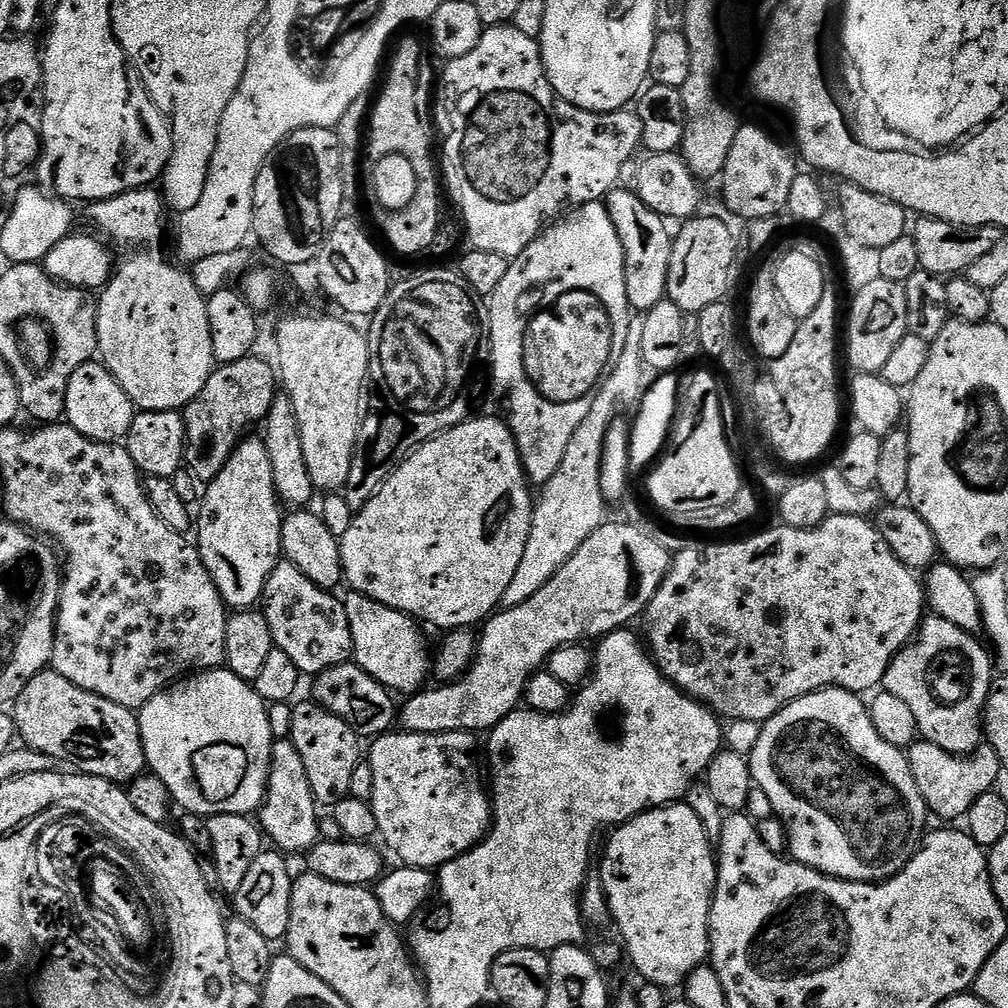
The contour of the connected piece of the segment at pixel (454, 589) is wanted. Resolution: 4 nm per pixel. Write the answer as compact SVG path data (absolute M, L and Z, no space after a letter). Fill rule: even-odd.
M478 416L465 419L463 424L454 426L420 445L408 459L403 460L392 471L392 475L384 481L383 486L374 494L374 498L370 498L366 506L358 509L353 515L356 517L349 522L344 536L342 532L339 537L340 557L344 563L344 580L352 583L351 587L355 591L413 618L419 618L421 621L429 620L434 627L444 628L443 630L471 629L473 627L471 624L479 625L501 607L502 594L506 594L506 586L510 586L510 581L514 579L518 562L522 562L522 553L526 550L526 542L530 538L534 492L529 485L528 477L524 474L524 467L520 461L518 446L514 442L512 431L503 419L495 420L492 416Z

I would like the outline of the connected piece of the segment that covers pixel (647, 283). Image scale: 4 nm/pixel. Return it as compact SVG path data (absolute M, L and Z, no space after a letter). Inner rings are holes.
M617 186L606 197L608 217L620 239L624 255L624 277L626 278L626 298L629 309L637 313L649 312L668 294L670 274L670 254L672 253L673 233L668 233L669 225L665 217L659 216L646 202L642 202L635 191Z

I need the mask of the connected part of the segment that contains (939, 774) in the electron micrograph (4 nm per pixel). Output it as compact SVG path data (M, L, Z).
M922 738L909 745L906 755L925 809L944 820L942 822L967 817L970 806L996 786L1003 771L997 752L987 742L981 743L968 757L957 757Z

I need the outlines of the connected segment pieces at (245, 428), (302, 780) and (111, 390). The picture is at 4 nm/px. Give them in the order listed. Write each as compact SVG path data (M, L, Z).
M249 354L238 358L238 362L230 362L213 367L206 386L183 409L182 415L186 426L186 444L184 445L184 464L201 482L214 479L226 466L230 454L240 444L242 436L253 431L268 416L270 406L278 395L278 372L264 360L259 360L256 354Z
M288 738L277 739L275 743L273 743L273 746L272 746L272 761L270 762L270 774L268 775L268 795L264 797L264 805L261 806L260 811L258 813L258 823L265 837L267 837L267 839L271 841L271 843L273 840L273 842L277 844L277 845L276 844L273 844L273 845L275 845L275 847L279 849L281 853L284 853L284 854L307 854L309 853L311 849L315 847L317 841L321 839L320 822L321 822L322 816L321 816L321 813L318 814L316 813L316 811L318 811L318 805L316 803L316 799L314 798L314 794L310 790L310 782L306 778L306 766L302 766L302 758L299 756L298 750L296 749L296 747L292 745L291 739L288 739Z
M93 362L78 366L74 378L70 378L70 390L66 390L66 423L78 434L98 442L120 442L125 439L137 414L137 407L122 390L120 383L103 363Z

